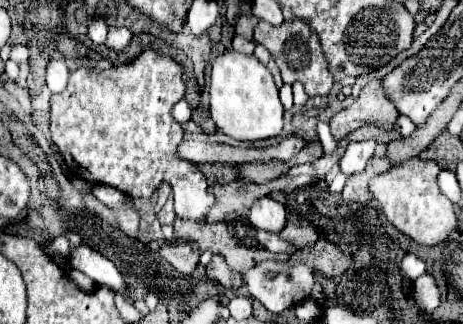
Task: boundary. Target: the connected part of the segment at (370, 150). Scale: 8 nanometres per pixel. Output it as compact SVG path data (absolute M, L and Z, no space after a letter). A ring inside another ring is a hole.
M369 139L369 141L359 141L359 143L349 143L343 157L341 157L341 171L347 173L347 175L353 175L353 173L361 173L367 165L367 161L373 157L375 153L375 141Z

